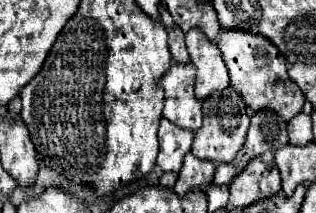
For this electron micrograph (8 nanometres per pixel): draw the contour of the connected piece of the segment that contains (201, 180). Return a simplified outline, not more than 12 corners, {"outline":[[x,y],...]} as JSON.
{"outline":[[184,156],[174,192],[184,196],[190,188],[206,188],[216,164]]}

